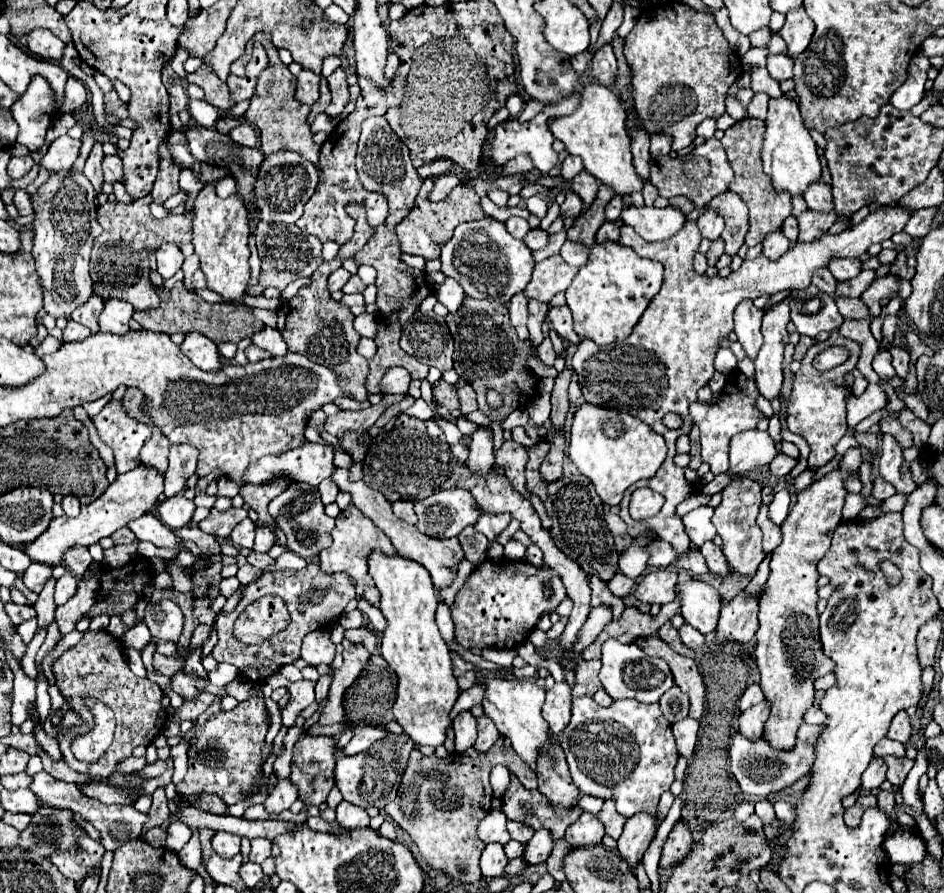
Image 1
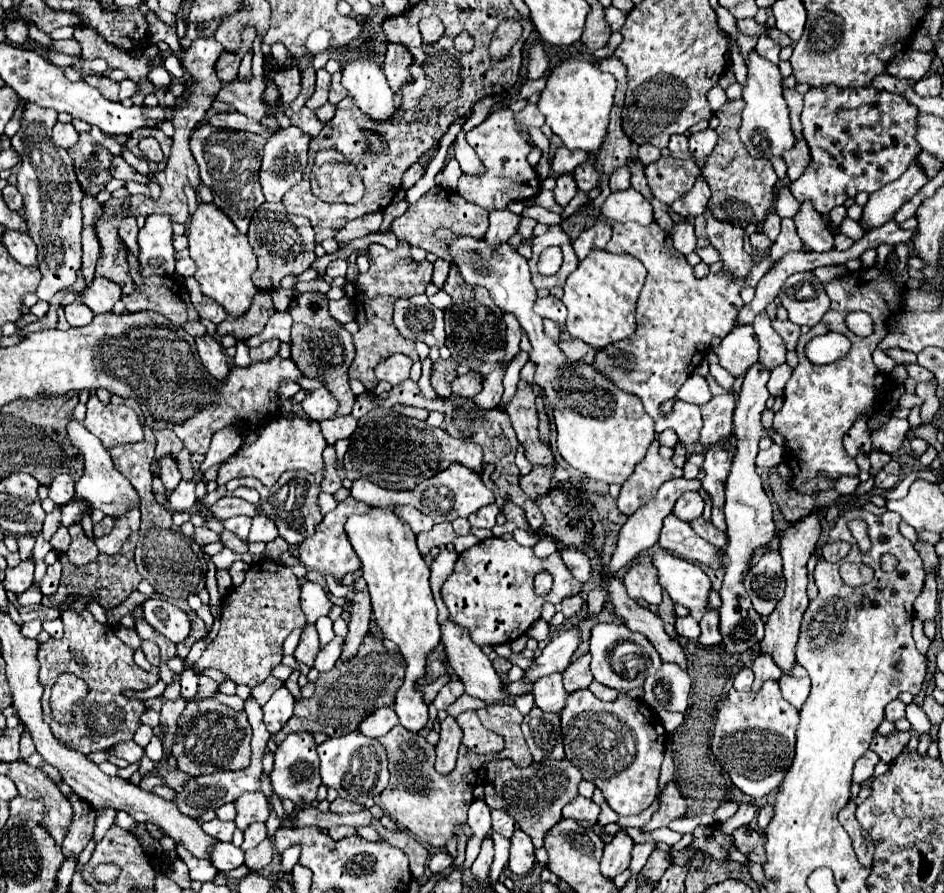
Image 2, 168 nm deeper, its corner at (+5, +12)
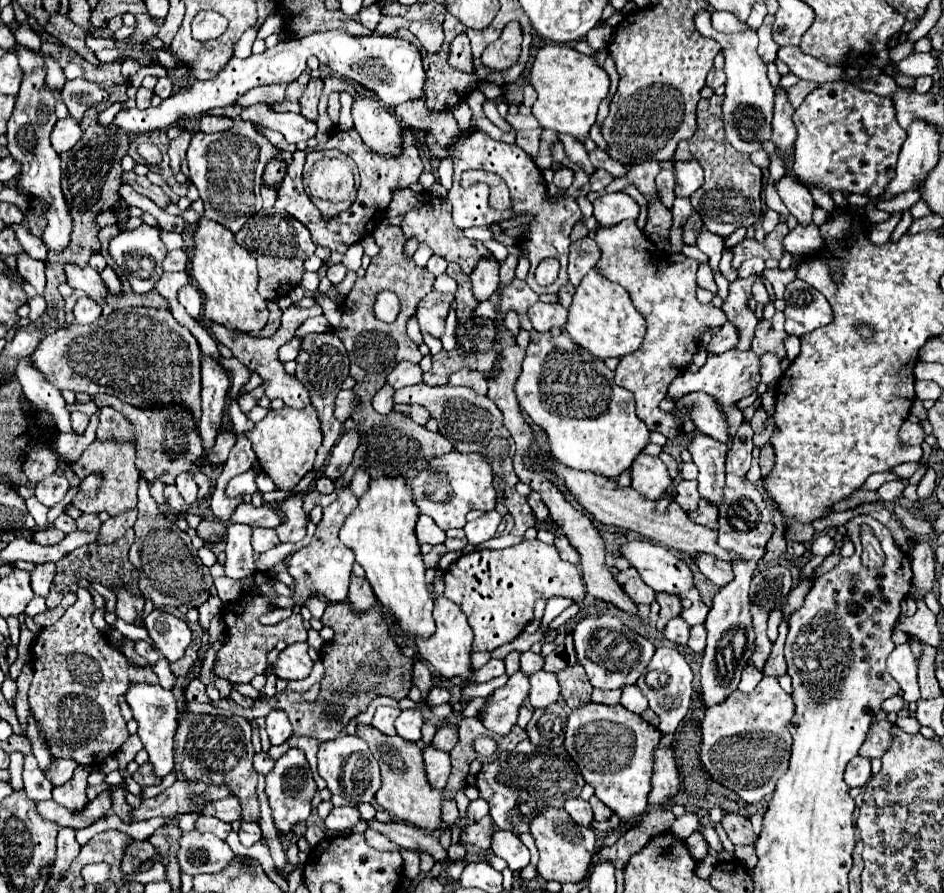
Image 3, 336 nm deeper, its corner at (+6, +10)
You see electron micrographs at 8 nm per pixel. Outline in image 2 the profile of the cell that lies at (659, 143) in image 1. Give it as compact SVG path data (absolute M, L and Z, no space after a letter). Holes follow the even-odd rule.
M641 144L637 152L639 152L637 156L639 156L639 160L641 160L643 164L655 162L655 160L661 156L661 150L659 150L657 146L653 146L653 144Z

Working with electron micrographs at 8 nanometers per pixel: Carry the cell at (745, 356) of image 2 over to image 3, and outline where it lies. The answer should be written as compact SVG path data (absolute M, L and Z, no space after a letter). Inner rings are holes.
M728 350L728 352L720 354L720 356L708 356L706 364L698 372L684 372L684 374L676 376L672 380L672 386L668 386L666 398L678 402L684 394L690 394L690 392L710 394L716 400L716 404L720 406L720 410L724 412L724 416L726 416L728 438L732 440L732 434L736 434L736 430L740 428L740 422L742 422L742 410L736 404L742 398L754 394L758 384L760 384L760 358L752 350L748 350L748 352Z

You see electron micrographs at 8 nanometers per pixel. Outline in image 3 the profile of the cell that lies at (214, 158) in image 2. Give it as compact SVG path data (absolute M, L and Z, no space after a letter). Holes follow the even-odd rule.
M246 122L246 130L238 130L238 134L198 132L190 142L186 158L190 180L204 202L204 216L226 226L230 232L238 232L252 214L262 210L262 172L276 152L278 150L262 134L258 134L250 122Z

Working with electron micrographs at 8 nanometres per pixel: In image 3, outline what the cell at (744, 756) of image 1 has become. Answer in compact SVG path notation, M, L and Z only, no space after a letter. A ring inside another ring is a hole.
M762 678L750 694L736 690L726 702L708 708L700 720L700 762L704 770L714 782L734 790L744 802L760 802L774 792L778 778L788 770L792 746L788 722L792 716L792 698L780 688L776 678Z

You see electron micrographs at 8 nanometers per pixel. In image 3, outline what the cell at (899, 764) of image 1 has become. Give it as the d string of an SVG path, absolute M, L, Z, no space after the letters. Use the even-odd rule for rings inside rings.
M888 720L872 722L872 726L868 730L868 738L864 740L864 744L860 748L860 756L864 756L864 758L880 758L892 744L890 726L892 724Z

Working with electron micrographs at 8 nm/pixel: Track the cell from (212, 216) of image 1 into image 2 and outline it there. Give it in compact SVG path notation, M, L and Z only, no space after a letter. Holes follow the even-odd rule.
M201 202L193 212L189 226L189 254L197 264L195 280L201 284L201 292L219 302L227 310L227 314L241 316L249 308L257 292L255 284L251 282L257 260L247 242L247 236L241 234L237 226L227 220L227 216L213 202Z

